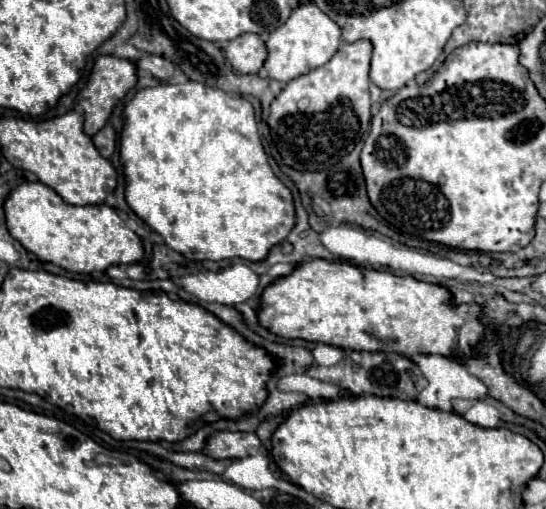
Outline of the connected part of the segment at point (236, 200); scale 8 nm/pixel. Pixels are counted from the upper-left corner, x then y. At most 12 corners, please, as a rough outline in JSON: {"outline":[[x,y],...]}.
{"outline":[[249,100],[125,106],[127,204],[189,260],[263,262],[295,226]]}

